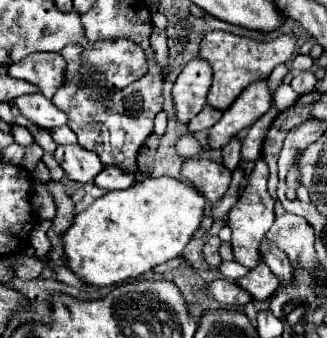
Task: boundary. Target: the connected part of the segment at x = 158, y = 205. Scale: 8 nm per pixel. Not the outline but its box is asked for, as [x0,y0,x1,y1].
[64,176,206,286]

